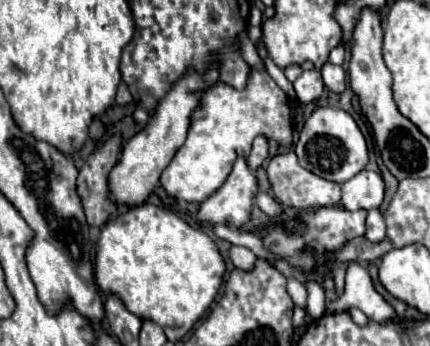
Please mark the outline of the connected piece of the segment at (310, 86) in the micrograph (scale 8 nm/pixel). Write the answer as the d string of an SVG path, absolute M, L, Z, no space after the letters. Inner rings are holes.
M318 70L302 72L298 76L298 80L294 82L294 90L296 90L296 96L298 96L300 104L308 104L308 102L318 100L324 92L324 82L322 82L320 72Z

